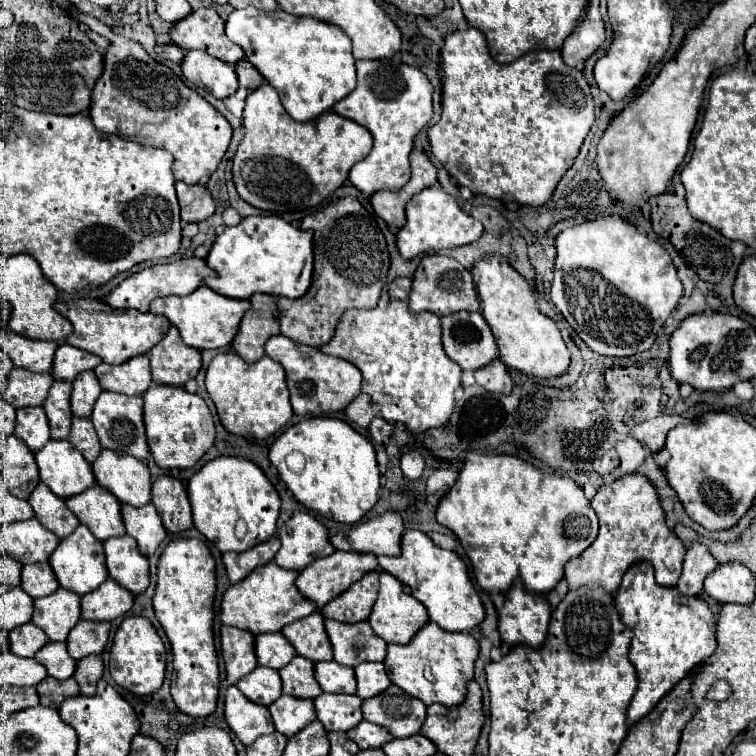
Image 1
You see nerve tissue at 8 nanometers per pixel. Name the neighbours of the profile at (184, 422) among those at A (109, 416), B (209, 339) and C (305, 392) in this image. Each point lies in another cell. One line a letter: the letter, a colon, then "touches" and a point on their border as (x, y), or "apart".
A: touches (144, 427)
B: apart
C: apart

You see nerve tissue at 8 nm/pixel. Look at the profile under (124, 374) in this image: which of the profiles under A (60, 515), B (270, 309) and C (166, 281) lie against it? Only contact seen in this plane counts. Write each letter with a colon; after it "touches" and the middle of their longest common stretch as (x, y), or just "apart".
A: apart
B: apart
C: apart

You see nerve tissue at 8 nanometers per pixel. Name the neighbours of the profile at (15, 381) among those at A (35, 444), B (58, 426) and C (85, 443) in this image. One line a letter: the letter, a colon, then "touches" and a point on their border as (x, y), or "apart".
A: touches (28, 406)
B: touches (48, 392)
C: apart

